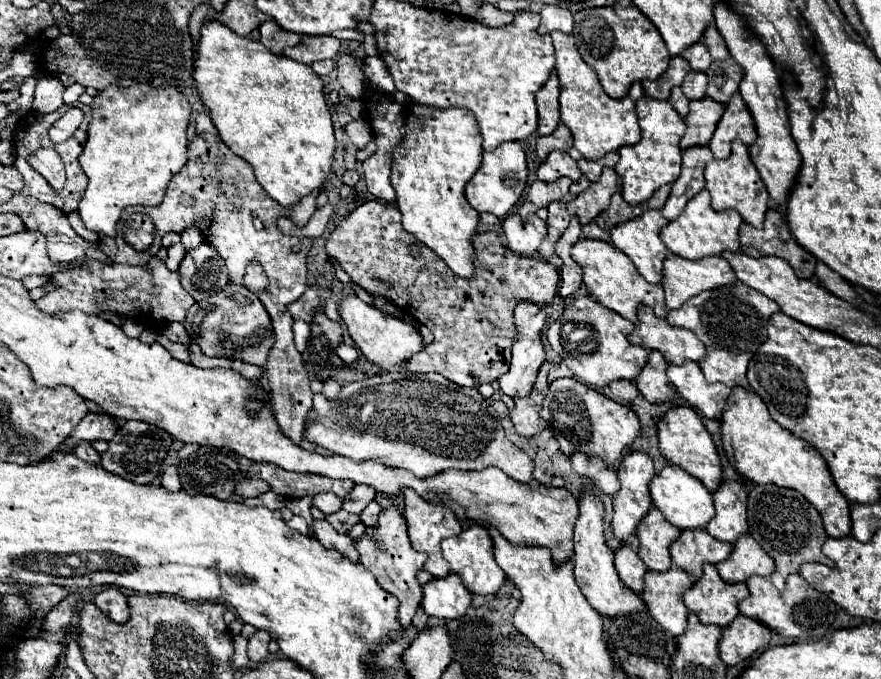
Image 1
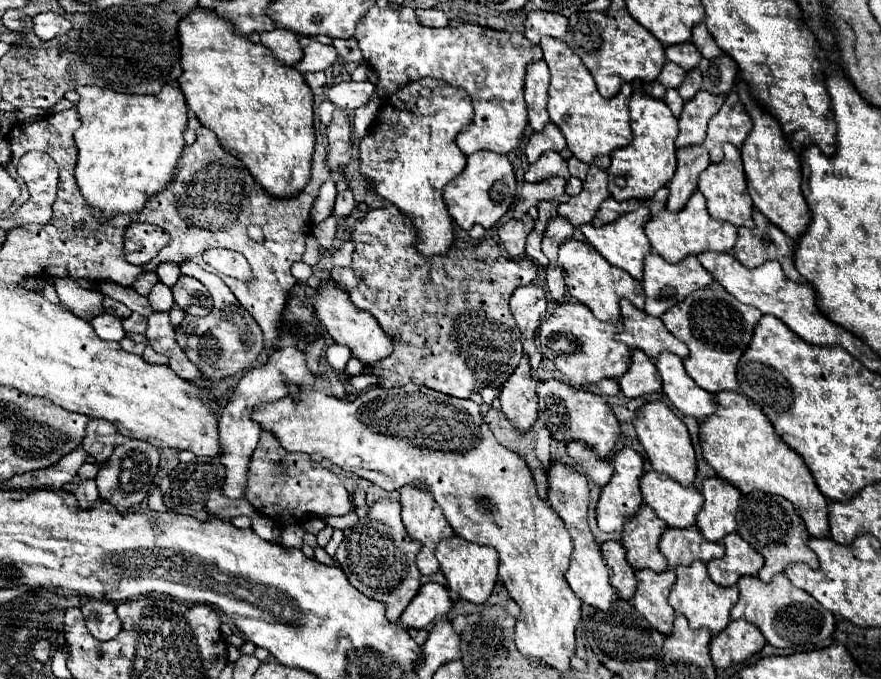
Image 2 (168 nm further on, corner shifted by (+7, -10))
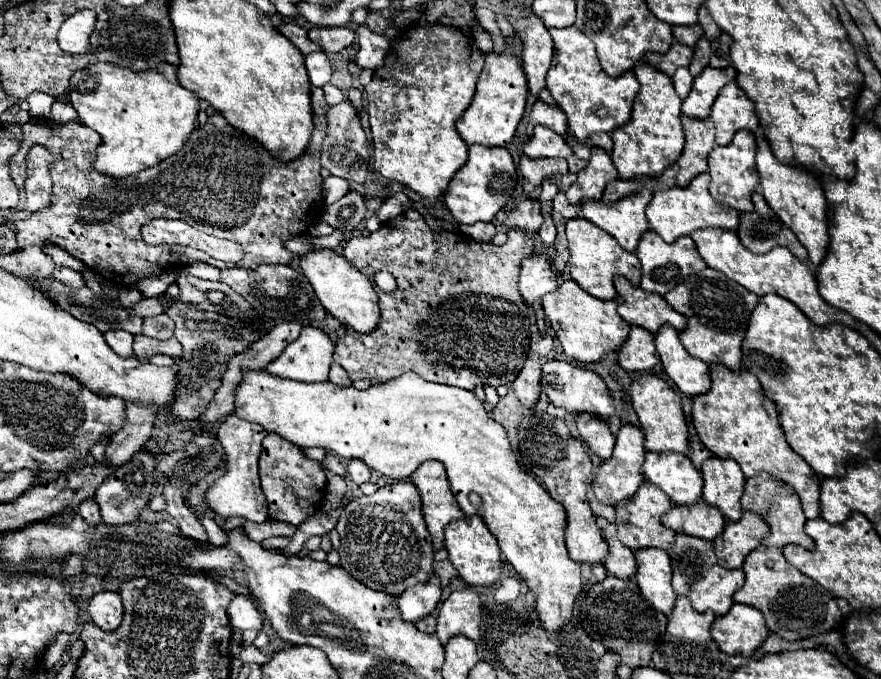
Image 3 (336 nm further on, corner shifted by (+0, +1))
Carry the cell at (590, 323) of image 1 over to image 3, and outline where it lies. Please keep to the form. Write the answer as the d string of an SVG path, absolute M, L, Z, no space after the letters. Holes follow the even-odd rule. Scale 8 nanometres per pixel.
M566 280L554 292L550 292L542 298L542 308L564 348L564 354L572 362L588 366L588 364L604 358L606 352L618 350L624 344L624 340L628 338L628 332L630 332L630 324L626 324L626 320L622 320L618 316L616 300L618 298L598 300L598 298L590 296L588 292L584 292L578 284L574 284L574 280Z

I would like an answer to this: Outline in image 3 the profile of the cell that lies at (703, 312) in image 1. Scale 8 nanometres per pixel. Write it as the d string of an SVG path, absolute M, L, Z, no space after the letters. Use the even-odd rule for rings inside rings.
M706 268L698 274L690 274L684 282L666 292L666 302L688 318L686 328L680 332L680 342L690 356L704 360L706 364L722 362L732 370L740 368L742 340L748 328L750 314L758 304L758 296L744 286L736 284L718 270Z

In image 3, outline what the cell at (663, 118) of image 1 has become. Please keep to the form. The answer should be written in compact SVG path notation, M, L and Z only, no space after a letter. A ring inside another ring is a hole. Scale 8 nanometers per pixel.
M638 62L634 66L634 74L640 82L640 90L634 98L632 116L624 126L620 126L612 132L612 142L614 142L612 162L614 162L620 178L624 178L624 180L632 178L632 176L658 176L658 174L662 174L672 164L672 160L666 158L664 154L676 154L676 160L678 160L678 154L684 148L684 130L682 130L682 124L680 124L680 104L682 104L682 100L678 98L670 76L666 76L662 70L658 70L656 66L650 66L646 62Z

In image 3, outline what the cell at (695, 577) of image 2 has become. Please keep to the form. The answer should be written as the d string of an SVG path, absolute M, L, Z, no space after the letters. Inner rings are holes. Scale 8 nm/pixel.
M684 532L676 534L674 546L668 550L672 562L672 588L676 594L684 594L690 598L694 610L714 610L716 616L722 616L734 604L732 596L738 588L742 588L744 572L742 570L726 570L718 566L714 556L714 544L696 536L686 536Z

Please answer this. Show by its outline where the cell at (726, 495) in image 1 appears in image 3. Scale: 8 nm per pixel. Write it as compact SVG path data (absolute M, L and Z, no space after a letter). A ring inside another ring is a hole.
M708 458L702 462L704 490L702 496L708 504L716 506L726 520L740 520L740 496L744 492L744 472L730 458Z

